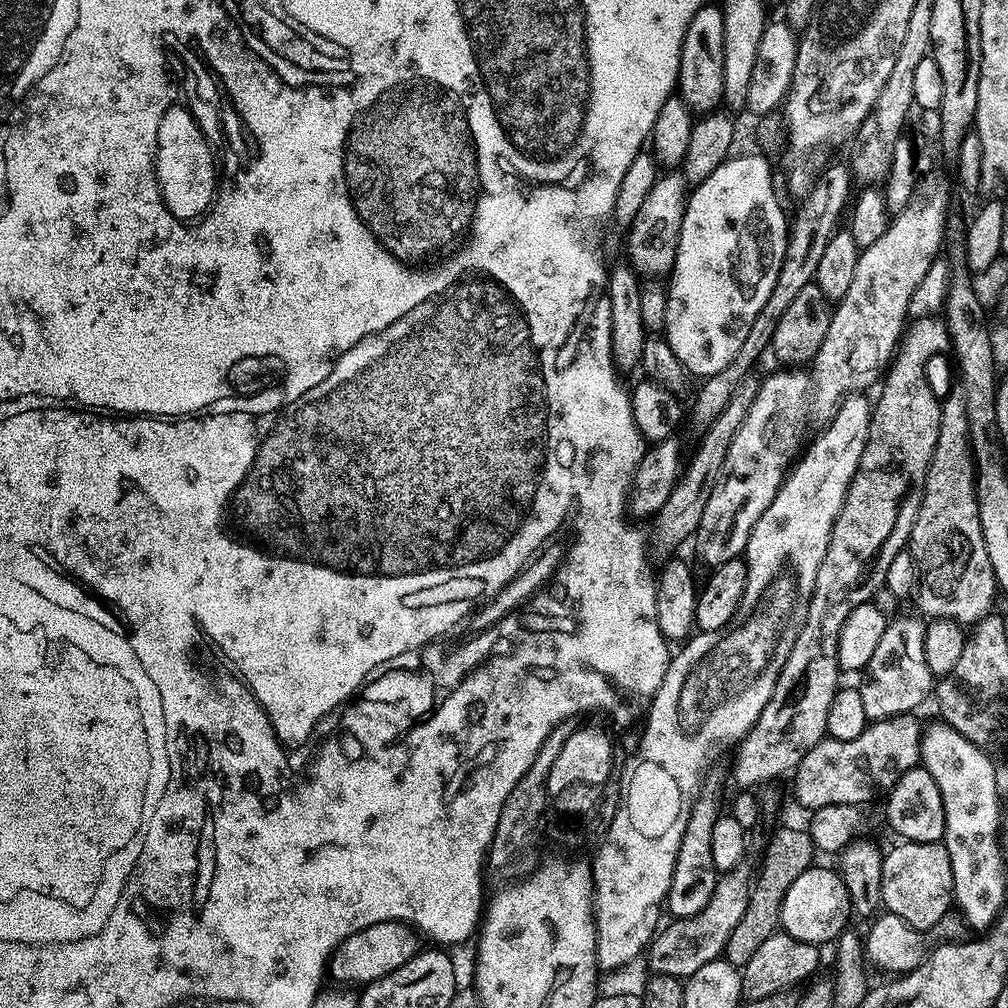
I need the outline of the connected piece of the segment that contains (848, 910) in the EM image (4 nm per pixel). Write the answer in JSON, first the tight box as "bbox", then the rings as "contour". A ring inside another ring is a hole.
{"bbox":[780,866,853,946],"contour":[[[811,866],[805,870],[804,874],[799,875],[794,884],[790,886],[790,890],[787,890],[785,900],[781,904],[780,923],[783,931],[790,933],[794,938],[824,946],[827,940],[835,941],[849,927],[848,915],[852,916],[853,912],[851,896],[847,892],[840,872],[836,870],[831,872],[828,868]]]}

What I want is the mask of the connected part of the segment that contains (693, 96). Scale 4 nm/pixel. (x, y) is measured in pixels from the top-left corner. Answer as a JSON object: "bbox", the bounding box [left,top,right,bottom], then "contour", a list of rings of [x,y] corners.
{"bbox":[678,6,724,114],"contour":[[[709,6],[697,10],[684,35],[680,51],[678,96],[693,113],[707,114],[713,111],[724,99],[724,79],[722,78],[723,29],[723,11],[719,7]]]}

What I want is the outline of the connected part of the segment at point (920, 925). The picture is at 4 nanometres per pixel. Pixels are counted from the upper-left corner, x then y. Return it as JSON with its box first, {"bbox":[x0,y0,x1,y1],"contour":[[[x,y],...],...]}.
{"bbox":[881,842,954,930],"contour":[[[900,842],[897,848],[892,848],[883,853],[881,898],[883,907],[889,913],[897,915],[910,927],[917,930],[935,929],[936,923],[949,915],[954,904],[952,894],[952,863],[950,854],[943,843],[917,844],[915,842]]]}

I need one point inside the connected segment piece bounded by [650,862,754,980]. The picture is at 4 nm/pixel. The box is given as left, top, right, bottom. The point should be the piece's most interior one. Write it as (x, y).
(687, 944)

